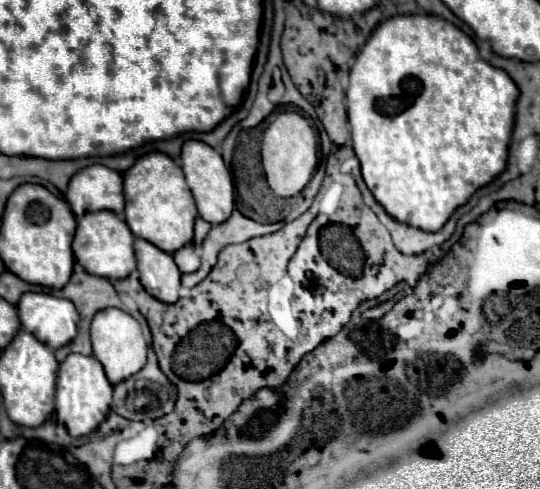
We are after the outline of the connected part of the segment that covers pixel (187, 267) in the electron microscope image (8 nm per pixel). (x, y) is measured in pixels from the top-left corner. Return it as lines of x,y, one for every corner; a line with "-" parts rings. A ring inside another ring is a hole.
189,244
189,246
183,246
181,250
177,250
175,254
173,254
173,258
175,258
175,262
177,262
177,266
179,266
179,270
183,272
183,274
189,274
189,272
195,272
195,270
199,270
199,256
197,256
197,252
195,252
195,248

